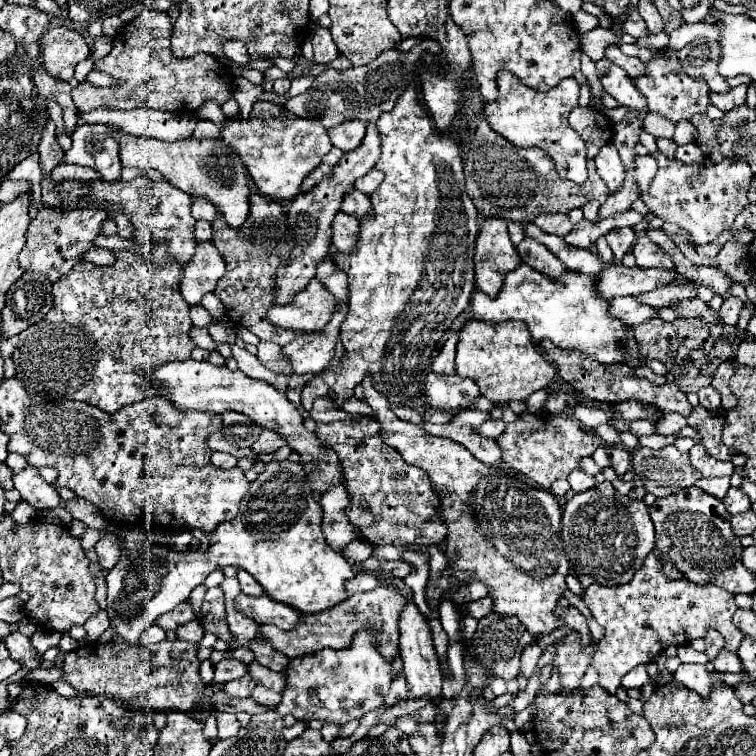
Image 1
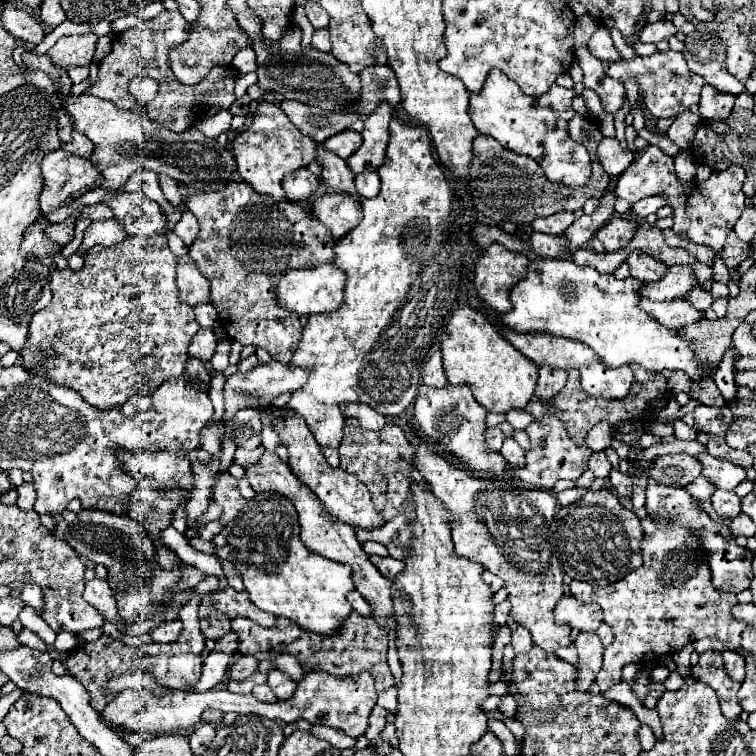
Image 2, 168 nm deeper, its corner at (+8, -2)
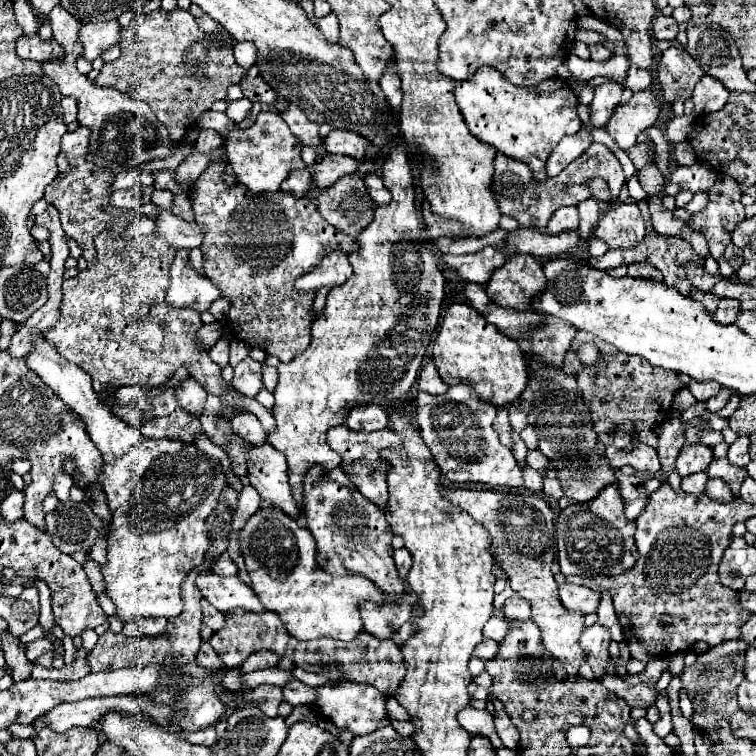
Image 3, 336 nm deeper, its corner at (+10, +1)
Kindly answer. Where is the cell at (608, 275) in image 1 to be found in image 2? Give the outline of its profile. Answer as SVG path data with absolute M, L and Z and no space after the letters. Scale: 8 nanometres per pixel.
M670 266L658 282L646 282L642 296L650 300L676 300L686 296L694 286L696 280L688 266Z

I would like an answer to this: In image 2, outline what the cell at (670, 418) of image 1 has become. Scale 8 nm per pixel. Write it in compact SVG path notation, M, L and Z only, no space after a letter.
M674 420L672 428L674 428L676 438L680 438L680 440L696 440L696 430L690 428L684 420Z

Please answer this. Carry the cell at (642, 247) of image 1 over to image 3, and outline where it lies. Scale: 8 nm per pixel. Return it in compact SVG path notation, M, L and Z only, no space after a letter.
M632 263L628 265L628 277L634 279L652 279L652 281L662 281L662 275L656 267L652 267L650 263Z

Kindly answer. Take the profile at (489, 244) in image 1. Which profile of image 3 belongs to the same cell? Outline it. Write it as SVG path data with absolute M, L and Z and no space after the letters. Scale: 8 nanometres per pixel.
M516 255L516 259L512 257L506 265L502 265L492 273L492 279L486 283L486 293L500 307L514 311L528 311L532 309L532 299L536 299L536 295L544 291L544 287L546 279L542 271L542 259L536 259L532 255Z

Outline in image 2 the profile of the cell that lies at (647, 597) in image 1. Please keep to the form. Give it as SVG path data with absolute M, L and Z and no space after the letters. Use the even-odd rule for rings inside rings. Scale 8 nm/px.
M650 516L642 520L644 526L644 566L624 576L606 588L594 588L586 582L572 580L570 594L586 604L598 604L604 612L604 622L614 632L614 642L604 648L604 662L596 676L596 684L604 694L620 682L620 672L626 664L644 664L660 656L682 650L688 642L702 638L716 638L730 650L740 648L740 634L744 622L732 618L730 610L738 604L736 594L718 592L710 582L708 560L702 554L698 540L684 528L656 526ZM680 598L680 614L670 614Z

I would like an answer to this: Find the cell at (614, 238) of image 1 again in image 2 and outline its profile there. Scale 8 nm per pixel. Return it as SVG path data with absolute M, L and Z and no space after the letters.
M614 216L596 232L596 238L604 244L606 252L614 252L614 250L622 250L622 246L626 246L626 242L632 240L632 236L636 234L636 228L638 228L636 218Z

